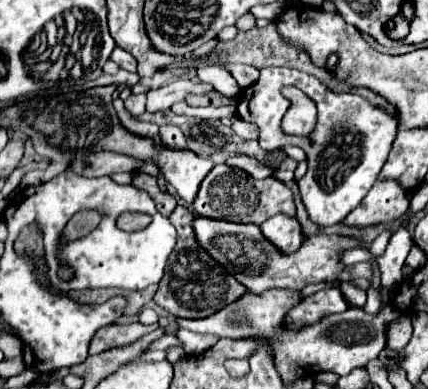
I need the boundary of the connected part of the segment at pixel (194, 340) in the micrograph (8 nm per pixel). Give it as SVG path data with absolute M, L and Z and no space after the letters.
M178 329L176 337L180 339L186 355L200 355L218 341L218 337L214 337L214 335L198 335L198 333L192 333L186 329Z

